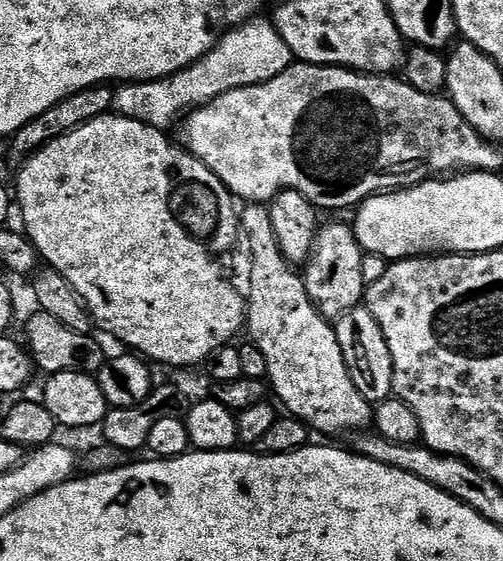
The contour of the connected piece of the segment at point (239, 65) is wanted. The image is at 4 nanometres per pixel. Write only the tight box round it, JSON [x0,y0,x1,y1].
[114,18,294,130]

